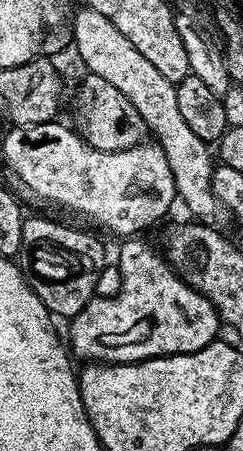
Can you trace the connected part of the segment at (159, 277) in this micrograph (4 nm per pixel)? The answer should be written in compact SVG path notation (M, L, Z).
M127 237L122 240L123 243L119 247L119 260L117 266L121 273L121 289L112 297L112 299L94 298L89 301L89 305L85 305L85 309L81 309L81 313L77 313L74 319L70 320L71 327L71 343L69 339L69 351L76 360L90 361L93 363L140 363L142 359L159 359L163 355L188 355L194 351L205 349L205 345L216 342L215 335L221 328L221 320L219 314L215 312L215 306L207 300L204 295L197 293L197 289L193 289L187 283L183 282L175 273L174 267L167 262L162 254L159 255L143 240L143 237Z

